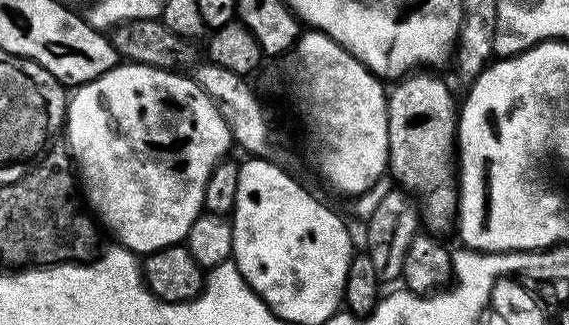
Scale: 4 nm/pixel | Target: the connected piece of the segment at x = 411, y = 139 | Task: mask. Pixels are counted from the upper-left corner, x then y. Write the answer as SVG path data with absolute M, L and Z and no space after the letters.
M406 75L387 92L388 171L418 200L423 226L432 233L453 226L458 198L458 99L436 75Z

